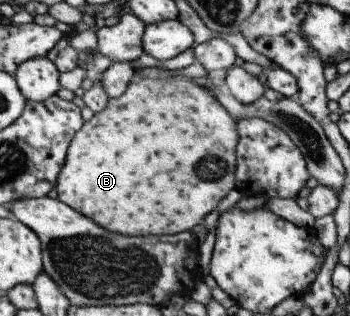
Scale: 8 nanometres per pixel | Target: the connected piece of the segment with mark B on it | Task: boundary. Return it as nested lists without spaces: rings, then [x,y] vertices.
[[[135,74],[126,85],[125,91],[119,97],[108,98],[106,106],[101,111],[94,113],[87,123],[83,122],[83,131],[79,131],[79,135],[75,135],[73,138],[68,149],[68,158],[56,185],[58,198],[75,208],[75,211],[94,220],[99,227],[121,233],[121,235],[158,236],[190,231],[191,227],[202,222],[205,215],[213,210],[217,203],[234,187],[235,146],[238,138],[235,121],[236,119],[233,119],[221,107],[211,92],[187,78],[177,77],[164,81],[137,77]]]

